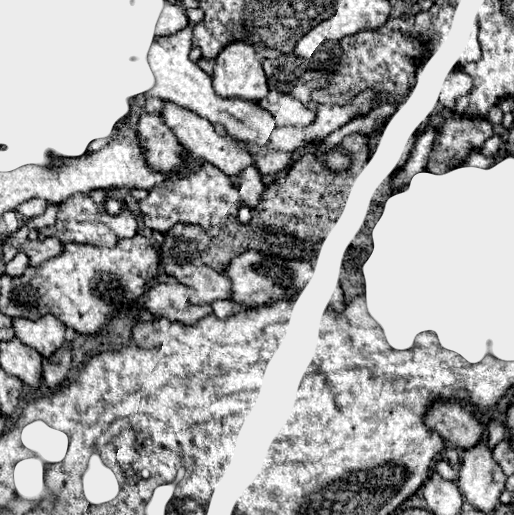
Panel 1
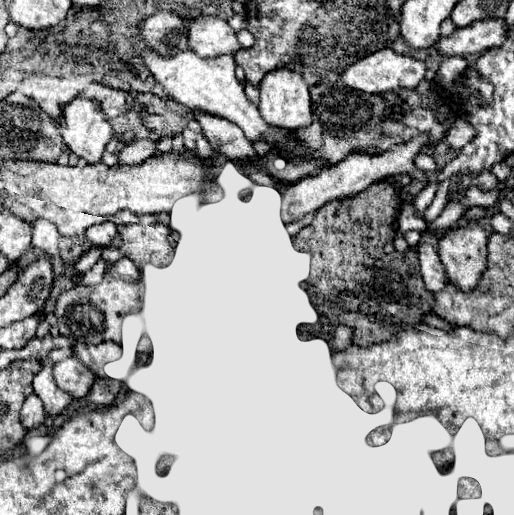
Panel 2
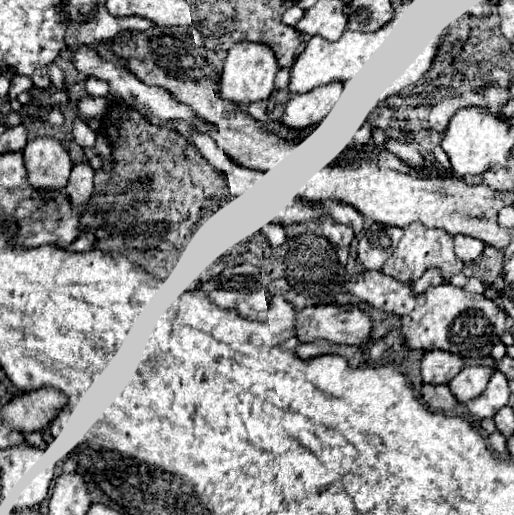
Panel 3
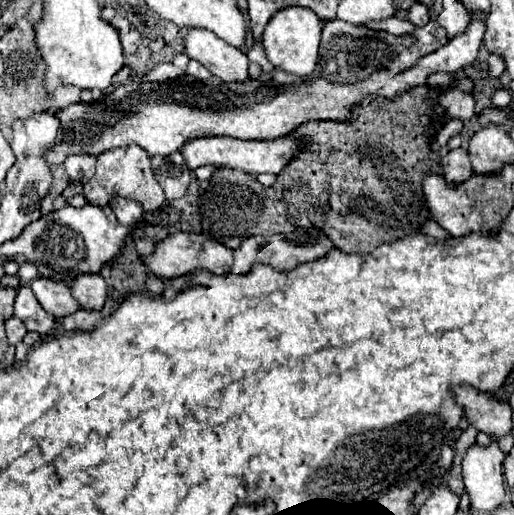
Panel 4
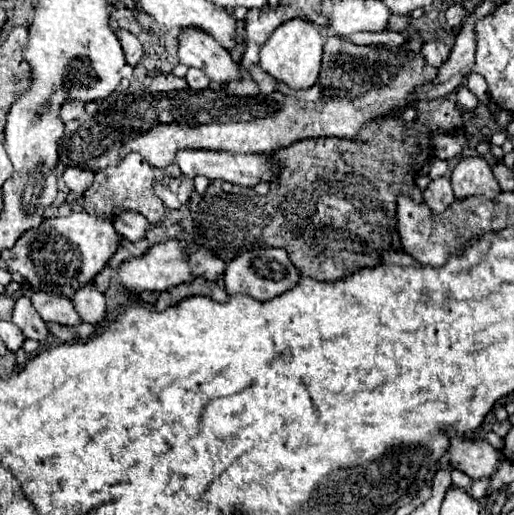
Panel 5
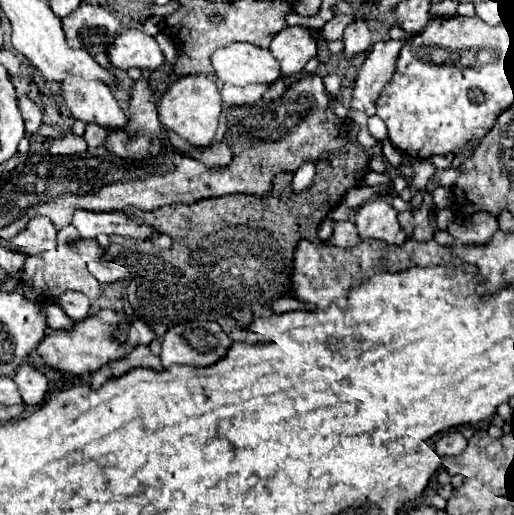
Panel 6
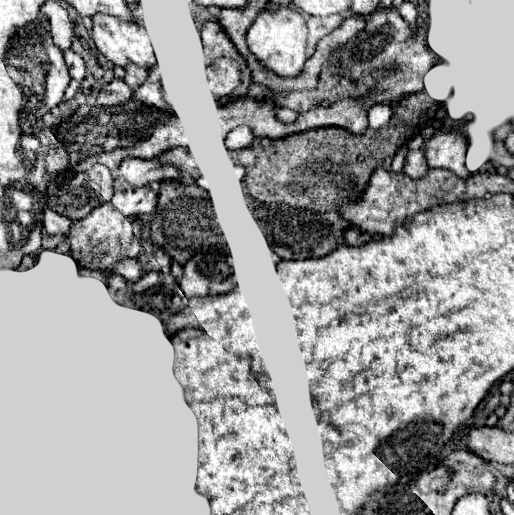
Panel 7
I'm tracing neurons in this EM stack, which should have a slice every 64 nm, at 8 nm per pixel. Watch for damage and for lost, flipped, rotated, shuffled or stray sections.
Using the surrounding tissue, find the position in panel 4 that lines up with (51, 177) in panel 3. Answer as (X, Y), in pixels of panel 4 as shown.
(484, 174)

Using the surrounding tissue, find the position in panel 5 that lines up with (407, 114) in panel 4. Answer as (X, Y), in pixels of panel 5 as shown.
(387, 149)

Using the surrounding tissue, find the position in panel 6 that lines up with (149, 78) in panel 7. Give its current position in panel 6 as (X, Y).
(109, 129)

